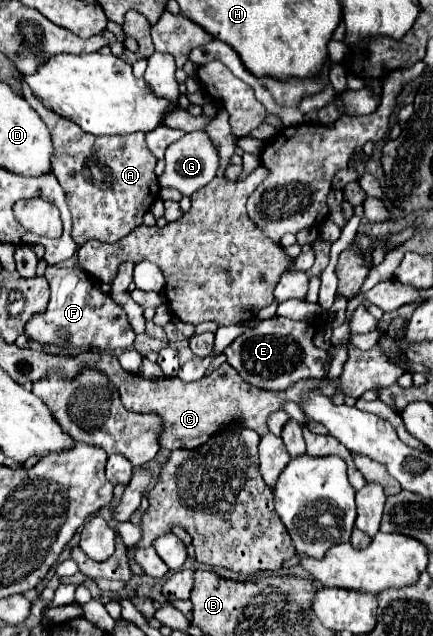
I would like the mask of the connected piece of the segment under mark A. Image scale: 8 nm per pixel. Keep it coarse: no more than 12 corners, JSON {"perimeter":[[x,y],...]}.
{"perimeter":[[24,99],[52,135],[72,239],[116,243],[160,197],[144,133],[92,137]]}

